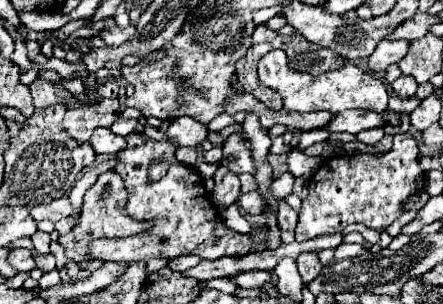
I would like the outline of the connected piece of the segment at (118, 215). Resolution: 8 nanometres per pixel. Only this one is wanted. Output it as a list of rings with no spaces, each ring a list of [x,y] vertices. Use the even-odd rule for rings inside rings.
[[[104,172],[96,184],[86,192],[84,196],[84,206],[82,206],[82,214],[78,218],[78,224],[72,228],[70,234],[66,234],[64,238],[60,238],[58,242],[66,248],[66,256],[68,260],[76,262],[82,270],[88,268],[90,260],[94,260],[94,256],[90,256],[90,242],[96,240],[96,238],[126,238],[126,236],[136,236],[136,234],[142,234],[146,232],[152,222],[146,222],[146,220],[136,220],[136,218],[128,218],[126,214],[126,200],[128,200],[128,192],[124,188],[124,182],[122,178],[118,178],[118,174],[110,174]]]

